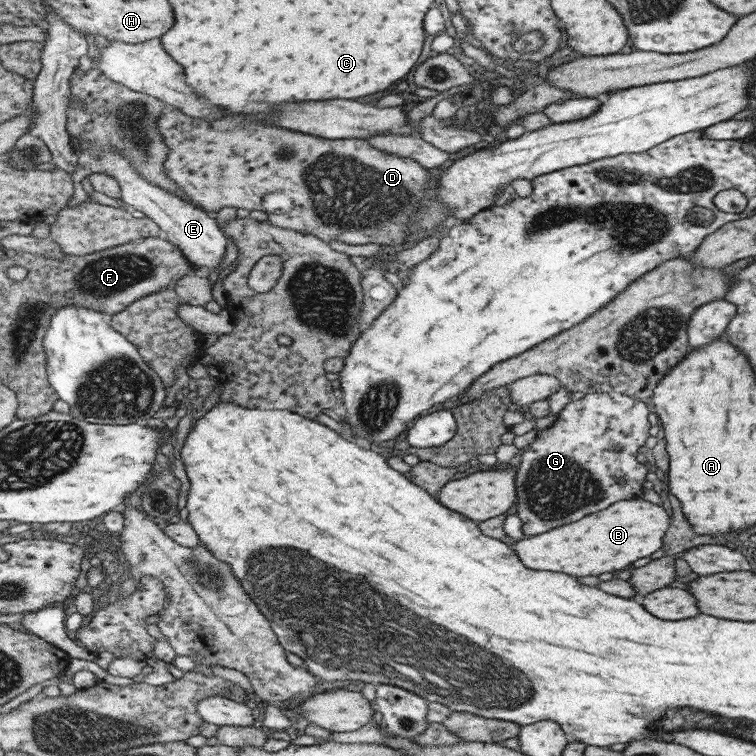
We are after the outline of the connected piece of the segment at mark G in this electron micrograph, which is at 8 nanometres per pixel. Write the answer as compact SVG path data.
M593 391L576 401L571 401L551 427L536 434L535 440L520 451L520 465L517 470L519 502L516 504L516 512L521 517L523 535L527 539L577 523L579 518L603 510L619 500L641 497L641 486L649 470L646 464L637 462L635 454L649 436L649 410L650 405L647 401L639 402L636 397L627 396L625 393Z

